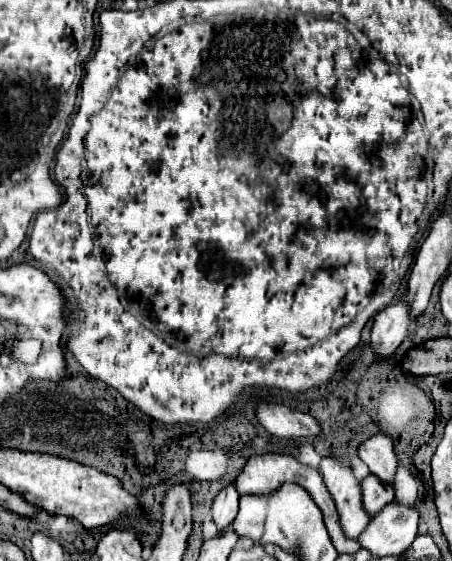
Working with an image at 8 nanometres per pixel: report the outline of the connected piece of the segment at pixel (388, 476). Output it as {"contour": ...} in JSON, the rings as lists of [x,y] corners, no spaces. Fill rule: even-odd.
{"contour":[[[374,435],[364,441],[358,449],[360,459],[370,467],[370,473],[380,481],[394,485],[394,475],[398,467],[398,457],[394,453],[392,439],[388,435]]]}

